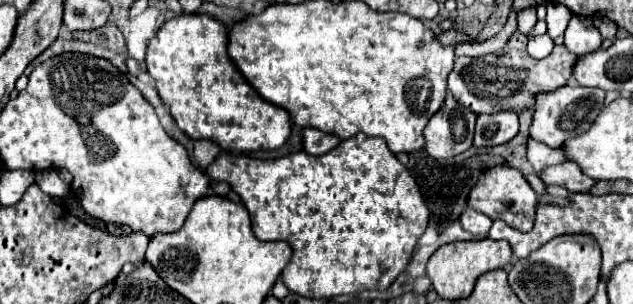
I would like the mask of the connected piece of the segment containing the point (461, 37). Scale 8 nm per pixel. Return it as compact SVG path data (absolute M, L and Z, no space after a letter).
M448 30L448 32L438 34L438 40L440 40L440 44L444 44L444 46L456 46L456 44L468 42L470 38L468 38L462 30Z

